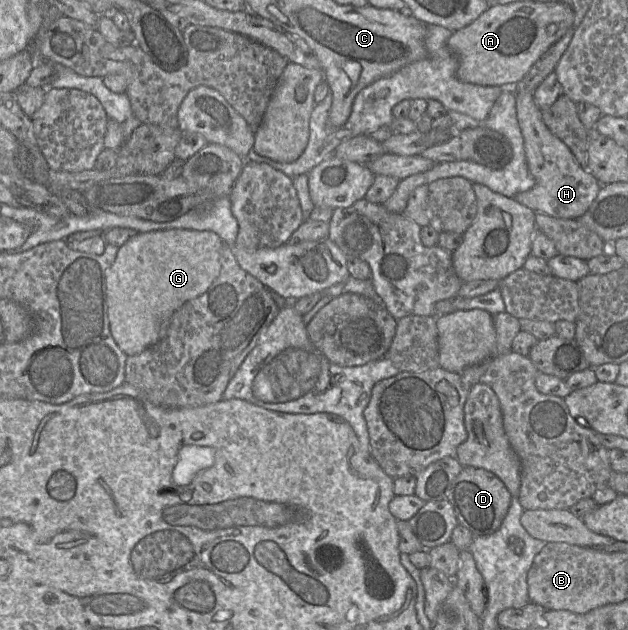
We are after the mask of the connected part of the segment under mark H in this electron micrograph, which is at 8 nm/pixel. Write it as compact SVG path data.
M516 90L515 102L527 166L535 179L535 185L525 192L517 193L513 199L535 212L543 212L556 218L576 219L582 216L600 191L598 181L576 162L568 146L547 128L532 92Z

